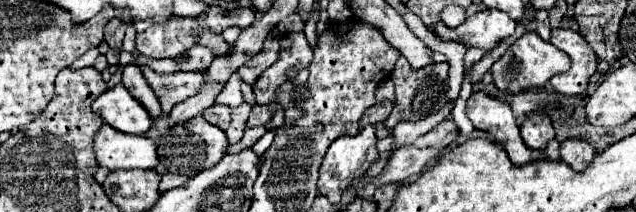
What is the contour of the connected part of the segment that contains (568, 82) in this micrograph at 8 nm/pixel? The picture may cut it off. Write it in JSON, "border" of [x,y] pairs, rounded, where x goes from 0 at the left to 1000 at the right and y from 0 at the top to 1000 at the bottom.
{"border":[[[869,137],[866,203],[898,269],[898,325],[873,354],[863,392],[882,448],[920,439],[926,373],[939,325],[939,259],[926,222],[926,203],[907,146],[898,137]]]}

